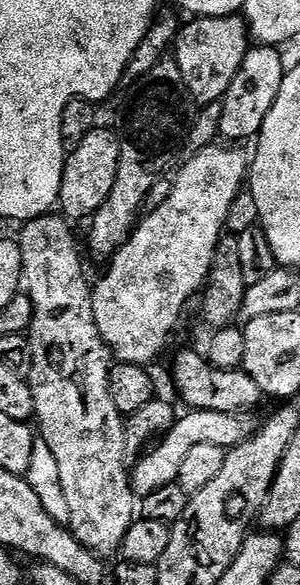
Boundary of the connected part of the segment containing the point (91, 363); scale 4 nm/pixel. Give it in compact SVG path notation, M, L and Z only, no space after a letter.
M45 215L36 217L33 221L23 222L21 229L24 230L18 234L20 250L22 251L22 267L24 268L22 285L26 290L26 295L32 300L32 319L26 329L26 336L32 352L32 370L26 380L31 385L32 394L34 395L35 420L37 422L40 421L40 429L38 425L39 436L48 444L50 451L54 451L54 459L58 459L58 472L62 475L62 492L66 494L66 500L70 502L70 523L67 528L72 530L72 533L78 539L78 543L82 543L92 553L108 559L111 558L111 553L114 553L114 555L120 553L122 543L126 539L126 533L130 531L130 527L138 520L138 498L133 489L130 476L130 460L128 461L130 446L128 443L126 417L125 414L118 411L118 407L114 403L114 395L112 394L110 350L108 344L102 339L102 335L98 331L98 323L94 319L94 307L92 306L93 286L90 281L88 285L88 277L84 274L84 261L80 258L80 249L76 246L76 237L72 234L71 228L73 229L73 226L63 216Z

